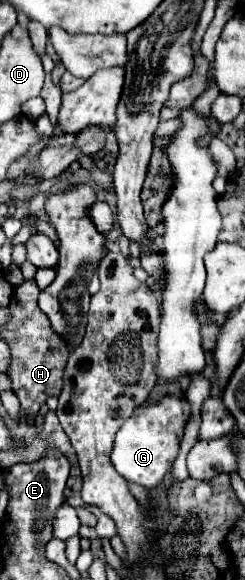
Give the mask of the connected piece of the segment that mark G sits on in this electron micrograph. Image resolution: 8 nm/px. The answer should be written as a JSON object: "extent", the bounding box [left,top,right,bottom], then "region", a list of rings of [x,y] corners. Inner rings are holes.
{"extent":[111,396,189,488],"region":[[[165,396],[159,404],[139,408],[115,436],[115,446],[111,450],[111,464],[115,466],[115,470],[123,478],[141,484],[143,488],[155,488],[157,484],[161,484],[179,452],[179,436],[189,420],[189,414],[189,404],[175,396]]]}

